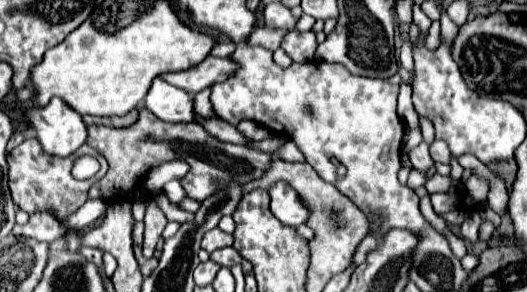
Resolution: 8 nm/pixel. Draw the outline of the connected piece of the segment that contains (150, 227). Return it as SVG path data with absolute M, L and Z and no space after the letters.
M149 204L147 214L145 214L145 242L143 242L145 258L153 256L155 246L157 246L163 230L165 230L165 226L167 226L165 214L161 214L161 210L157 210L157 206Z

